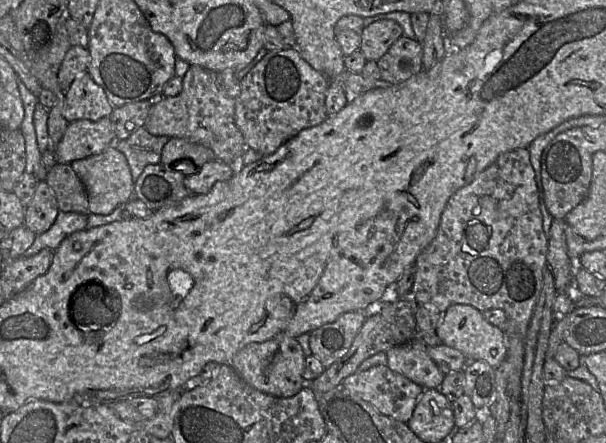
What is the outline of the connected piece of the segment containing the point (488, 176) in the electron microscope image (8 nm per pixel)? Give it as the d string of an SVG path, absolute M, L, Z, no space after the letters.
M518 148L501 154L489 167L482 171L471 183L458 189L448 200L445 209L441 214L437 234L432 242L418 255L414 265L414 284L411 299L419 305L432 304L441 313L452 305L470 305L481 312L491 309L505 311L509 321L509 331L505 332L507 354L506 360L509 363L509 376L507 385L507 398L519 399L521 394L521 377L524 366L524 340L532 318L534 307L541 291L543 273L547 266L548 239L543 230L543 218L539 207L538 191L535 182L535 173L530 161L530 154L527 148Z

